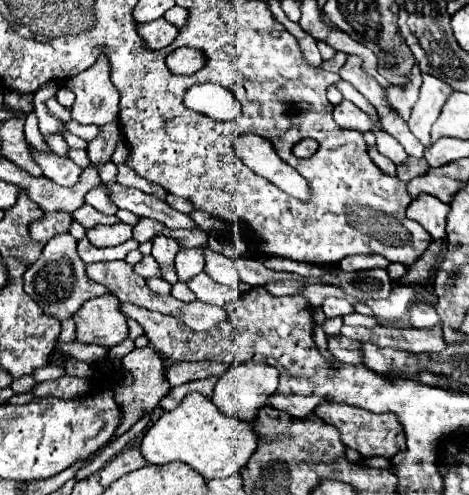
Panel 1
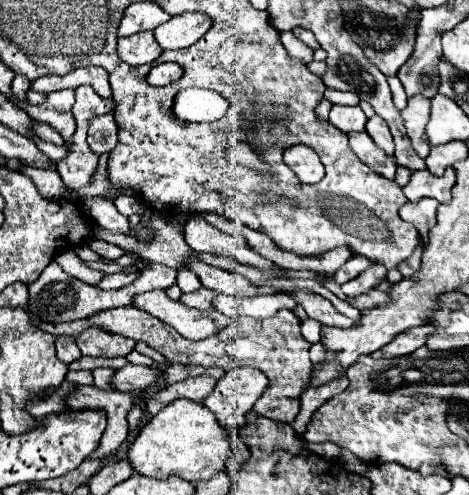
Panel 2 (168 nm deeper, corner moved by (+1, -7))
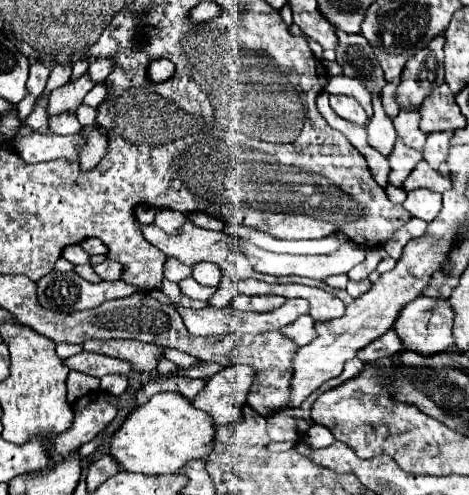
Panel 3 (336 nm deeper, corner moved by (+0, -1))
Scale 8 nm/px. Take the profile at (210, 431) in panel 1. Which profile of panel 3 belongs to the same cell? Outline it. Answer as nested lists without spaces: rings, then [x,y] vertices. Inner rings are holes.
[[[157,393],[145,405],[139,405],[111,437],[111,455],[125,471],[145,475],[179,473],[189,461],[209,457],[213,451],[215,425],[209,413],[193,407],[179,393]]]

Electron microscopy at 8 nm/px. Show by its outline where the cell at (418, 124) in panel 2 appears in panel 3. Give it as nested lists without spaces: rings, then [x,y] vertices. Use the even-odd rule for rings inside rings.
[[[401,109],[397,117],[393,117],[393,125],[397,135],[405,141],[405,145],[413,147],[413,149],[423,149],[427,135],[419,129],[419,121],[421,121],[421,113],[419,109]]]

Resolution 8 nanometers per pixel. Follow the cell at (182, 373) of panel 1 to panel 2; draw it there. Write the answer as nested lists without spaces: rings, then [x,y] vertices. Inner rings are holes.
[[[126,365],[122,369],[116,369],[112,375],[112,387],[118,391],[134,391],[134,389],[146,389],[154,385],[160,379],[160,371],[154,367],[142,367],[142,365]]]

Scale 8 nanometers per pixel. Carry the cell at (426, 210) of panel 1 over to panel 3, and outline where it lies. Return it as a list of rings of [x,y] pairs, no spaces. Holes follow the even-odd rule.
[[[415,189],[407,193],[403,207],[413,215],[427,223],[431,223],[441,211],[441,193],[433,193],[429,189]]]

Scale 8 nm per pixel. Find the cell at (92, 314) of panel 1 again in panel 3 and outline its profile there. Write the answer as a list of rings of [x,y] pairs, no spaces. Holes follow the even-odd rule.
[[[89,339],[83,343],[83,349],[131,361],[139,373],[151,373],[163,355],[161,347],[135,339]]]

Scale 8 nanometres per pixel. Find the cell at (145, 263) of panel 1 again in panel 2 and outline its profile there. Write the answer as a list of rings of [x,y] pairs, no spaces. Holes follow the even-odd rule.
[[[116,273],[116,275],[104,275],[102,281],[98,283],[100,289],[120,289],[126,283],[132,283],[132,279],[136,279],[138,273]]]

